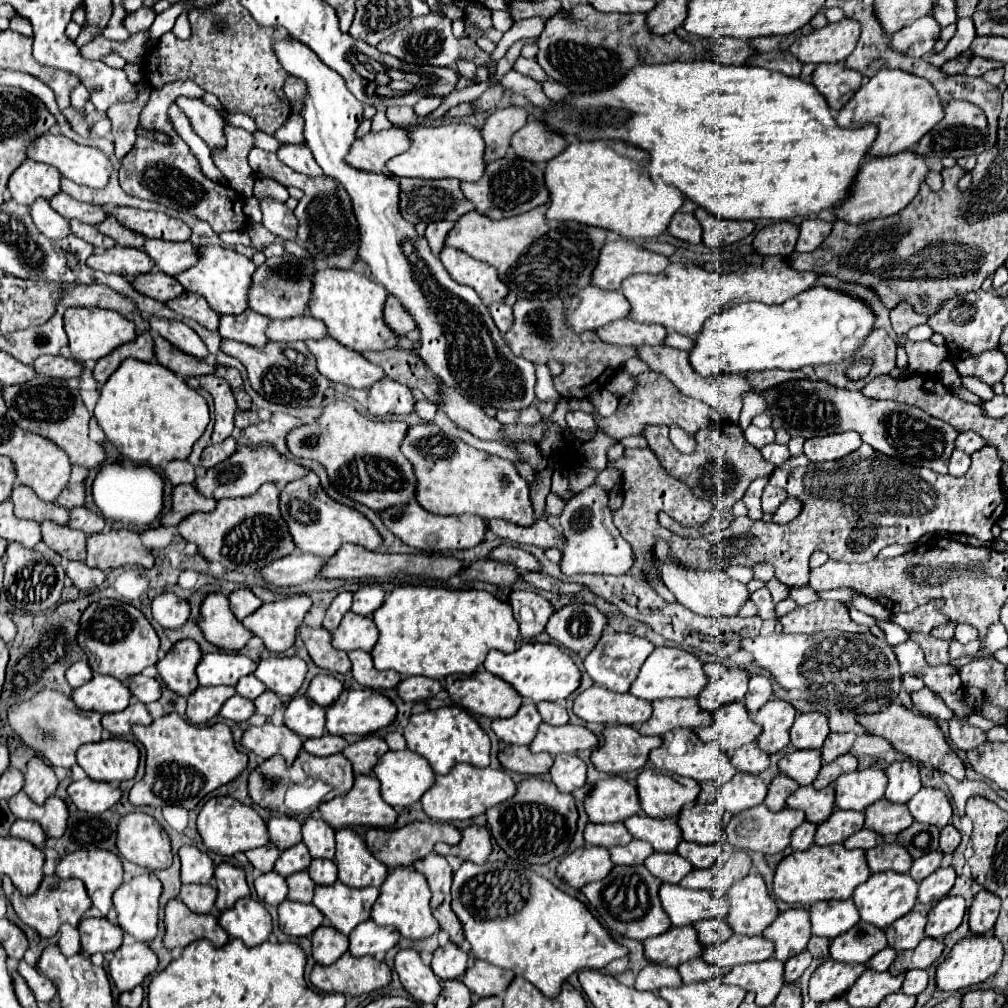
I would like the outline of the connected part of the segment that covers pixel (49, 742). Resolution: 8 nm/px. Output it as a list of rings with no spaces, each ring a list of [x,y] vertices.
[[[42,690],[34,698],[14,704],[8,710],[8,722],[20,734],[20,738],[30,748],[34,748],[38,756],[44,756],[44,760],[54,768],[56,766],[72,768],[76,764],[76,750],[82,744],[98,742],[102,734],[98,712],[80,710],[74,706],[74,702],[68,696],[52,690]]]

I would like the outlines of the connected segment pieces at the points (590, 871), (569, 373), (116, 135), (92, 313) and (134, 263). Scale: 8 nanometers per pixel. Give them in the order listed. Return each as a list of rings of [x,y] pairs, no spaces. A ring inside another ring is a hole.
[[[584,846],[574,850],[572,854],[564,856],[558,864],[558,876],[566,880],[572,888],[582,888],[588,882],[602,880],[612,870],[610,854],[606,848],[596,846]]]
[[[560,298],[552,300],[516,300],[514,304],[514,324],[504,334],[508,348],[532,364],[548,364],[556,360],[564,366],[562,374],[554,376],[554,388],[562,398],[588,398],[590,394],[606,388],[612,374],[632,358],[634,348],[616,348],[614,344],[604,344],[596,340],[596,332],[568,332],[564,328],[564,320],[560,320],[560,312],[564,312],[564,302]]]
[[[140,88],[140,94],[134,102],[128,104],[114,104],[106,114],[112,120],[112,140],[116,146],[116,158],[122,160],[136,140],[136,128],[138,128],[138,114],[142,106],[148,100],[150,88]]]
[[[68,308],[64,314],[64,328],[68,334],[72,356],[78,362],[90,362],[90,360],[96,362],[102,356],[110,354],[114,348],[136,338],[136,328],[132,320],[120,316],[114,310],[104,308]]]
[[[120,246],[96,252],[94,256],[88,258],[88,266],[94,270],[126,276],[128,280],[136,278],[138,274],[146,274],[154,268],[152,258],[148,258],[148,254],[144,250],[120,248]]]

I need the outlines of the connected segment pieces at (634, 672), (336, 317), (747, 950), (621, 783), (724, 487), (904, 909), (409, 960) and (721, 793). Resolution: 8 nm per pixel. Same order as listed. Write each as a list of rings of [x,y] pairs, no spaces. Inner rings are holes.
[[[604,632],[602,638],[598,640],[598,644],[594,646],[594,650],[586,656],[584,666],[586,666],[586,672],[590,674],[590,678],[596,684],[602,684],[604,688],[614,690],[614,692],[628,692],[632,682],[638,676],[640,666],[652,654],[652,650],[654,650],[654,644],[646,638],[636,636],[636,634],[630,634],[630,632]]]
[[[326,268],[314,274],[310,312],[312,316],[326,322],[328,334],[334,340],[338,340],[340,344],[356,352],[388,350],[388,348],[396,348],[396,344],[400,342],[400,336],[396,336],[396,332],[392,332],[392,328],[384,324],[386,296],[388,292],[384,292],[384,286],[376,284],[376,280],[368,276],[356,274],[354,270]]]
[[[732,934],[726,942],[718,946],[704,946],[702,958],[708,964],[716,964],[722,968],[732,968],[736,964],[762,962],[772,958],[774,944],[764,936],[740,936]]]
[[[608,776],[594,784],[592,792],[584,800],[584,808],[590,822],[624,822],[628,816],[640,812],[640,800],[636,788],[628,780],[624,780],[622,776]]]
[[[716,422],[716,424],[710,424],[710,426],[702,428],[700,432],[696,432],[698,446],[692,454],[682,454],[672,446],[672,442],[668,438],[668,426],[650,426],[650,428],[646,428],[644,438],[648,440],[650,450],[658,456],[658,460],[662,462],[662,466],[666,468],[668,474],[672,474],[674,478],[678,478],[678,480],[686,482],[688,486],[692,486],[698,496],[704,494],[706,498],[712,498],[712,500],[718,502],[716,512],[712,514],[708,524],[704,528],[700,528],[702,534],[726,528],[732,520],[730,508],[732,508],[734,502],[738,502],[744,496],[748,484],[756,478],[766,478],[774,472],[774,464],[764,460],[760,450],[756,450],[754,446],[750,446],[744,440],[742,428],[736,426],[736,424]],[[718,512],[724,512],[724,514],[718,514]]]
[[[880,872],[880,874],[872,874],[864,884],[860,884],[854,890],[852,898],[854,898],[854,904],[864,922],[870,922],[878,928],[886,928],[894,920],[902,918],[904,914],[908,914],[912,910],[912,906],[916,904],[916,892],[918,892],[918,884],[912,880],[910,874]]]
[[[414,948],[400,950],[396,954],[396,972],[404,990],[418,1002],[436,1002],[440,996],[440,982],[432,968],[420,960]]]
[[[736,772],[734,778],[718,790],[718,800],[722,802],[724,810],[728,810],[730,814],[738,814],[742,810],[762,804],[766,794],[768,786],[760,776]]]

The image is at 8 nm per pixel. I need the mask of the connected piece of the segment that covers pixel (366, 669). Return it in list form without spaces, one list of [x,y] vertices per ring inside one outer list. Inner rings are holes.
[[[352,650],[350,654],[352,660],[352,676],[366,688],[372,690],[386,690],[386,688],[394,688],[400,682],[400,674],[398,672],[380,672],[374,668],[372,664],[372,656],[364,650]]]

